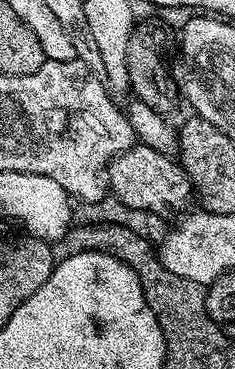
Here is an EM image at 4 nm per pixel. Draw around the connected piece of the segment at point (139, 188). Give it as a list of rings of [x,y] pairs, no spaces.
[[[138,142],[111,161],[107,167],[107,186],[110,195],[119,199],[125,206],[150,214],[179,214],[188,207],[186,204],[193,200],[191,180],[183,171],[180,161]]]

